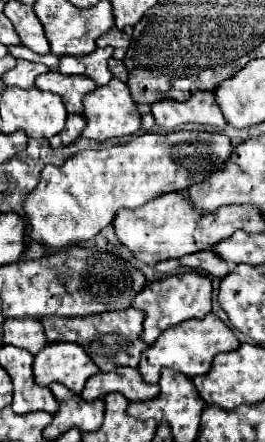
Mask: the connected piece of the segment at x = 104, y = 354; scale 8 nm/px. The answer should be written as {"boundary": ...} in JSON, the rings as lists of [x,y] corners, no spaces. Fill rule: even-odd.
{"boundary":[[[125,308],[105,314],[91,314],[85,318],[41,318],[45,336],[49,342],[73,342],[85,348],[89,358],[99,366],[101,372],[111,372],[119,366],[137,368],[141,352],[147,348],[143,340],[139,340],[143,332],[143,314],[137,308]]]}

